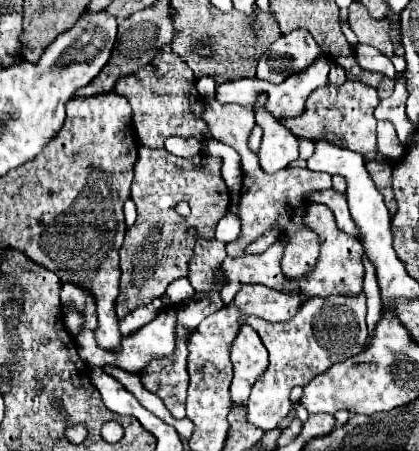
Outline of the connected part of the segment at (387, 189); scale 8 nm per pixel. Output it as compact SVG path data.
M382 160L382 162L368 162L366 170L370 174L370 178L374 180L378 192L384 196L384 202L390 210L390 218L396 214L396 198L392 192L392 168L398 164L400 160Z

